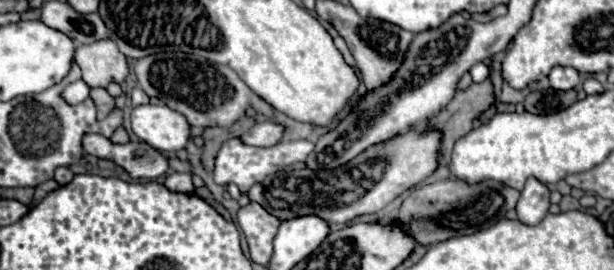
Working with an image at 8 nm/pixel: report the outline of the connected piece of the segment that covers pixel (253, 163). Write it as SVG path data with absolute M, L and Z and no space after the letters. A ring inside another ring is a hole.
M232 138L220 148L220 152L216 156L214 180L218 184L234 182L242 194L248 194L254 184L258 184L258 182L262 182L262 178L266 178L266 174L272 174L274 170L282 170L284 166L290 166L296 162L304 162L312 150L314 150L314 144L308 140L294 140L294 142L282 142L276 146L268 146L268 148L254 148L254 146L242 144L238 138Z

